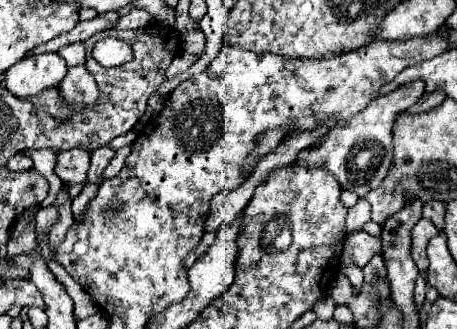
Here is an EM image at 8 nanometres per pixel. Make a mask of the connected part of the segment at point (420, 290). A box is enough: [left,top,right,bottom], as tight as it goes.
[414,274,427,311]

